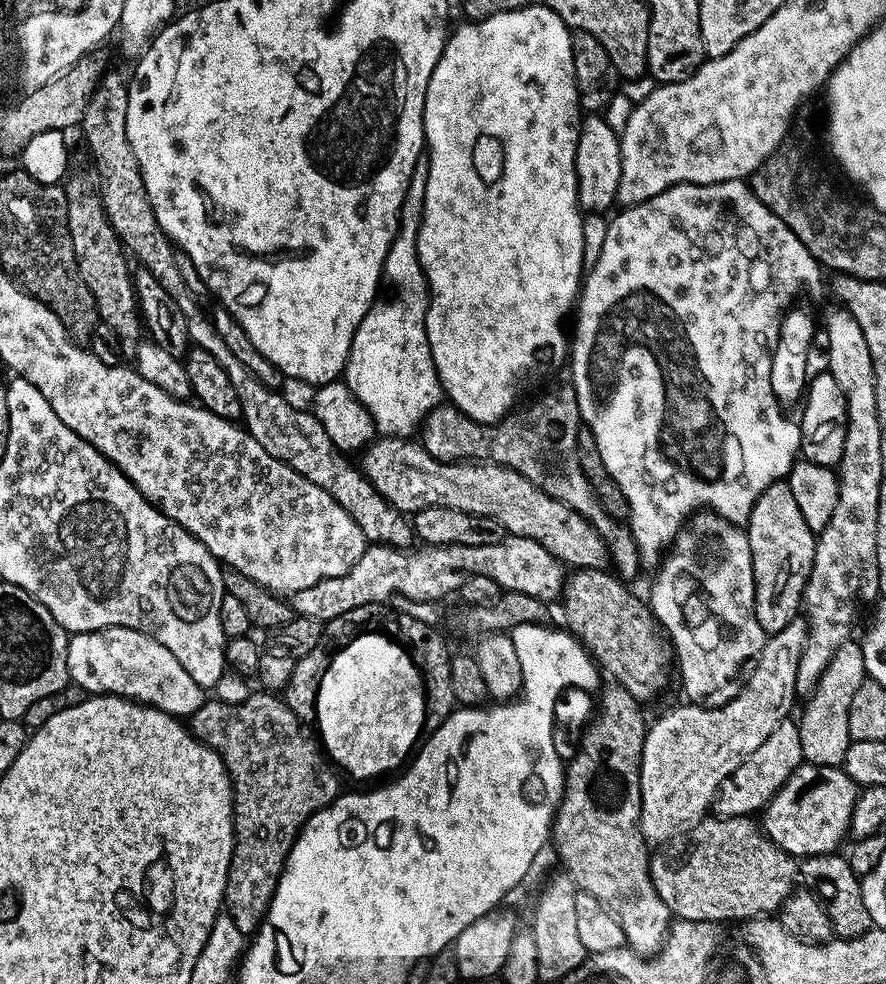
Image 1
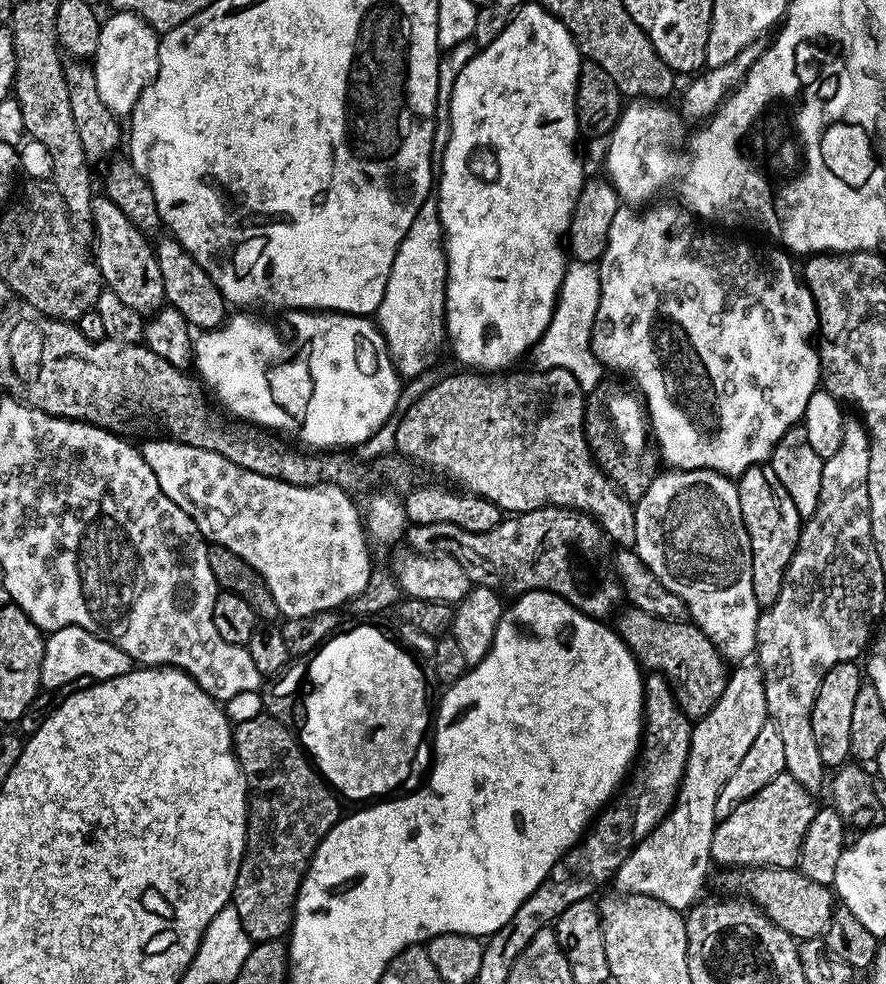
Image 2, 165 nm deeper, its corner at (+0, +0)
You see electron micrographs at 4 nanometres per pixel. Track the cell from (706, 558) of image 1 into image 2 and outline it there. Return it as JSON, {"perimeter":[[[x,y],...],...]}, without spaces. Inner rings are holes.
{"perimeter":[[[709,468],[668,470],[657,475],[641,500],[635,501],[636,543],[634,550],[650,566],[654,578],[678,594],[688,608],[691,623],[714,642],[725,661],[744,662],[756,651],[756,627],[762,606],[754,598],[752,551],[750,534],[742,522],[742,506],[738,498],[738,484],[733,477],[724,476]]]}

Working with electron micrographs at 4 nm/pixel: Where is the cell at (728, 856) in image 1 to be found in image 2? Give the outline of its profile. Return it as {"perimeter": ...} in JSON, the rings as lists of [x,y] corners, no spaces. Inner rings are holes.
{"perimeter":[[[732,868],[724,876],[725,893],[743,894],[751,900],[756,907],[763,910],[766,918],[770,922],[777,924],[786,934],[790,934],[792,939],[799,942],[801,940],[815,940],[823,937],[828,931],[828,923],[832,920],[834,911],[834,892],[829,885],[819,884],[810,878],[806,878],[796,868]]]}

